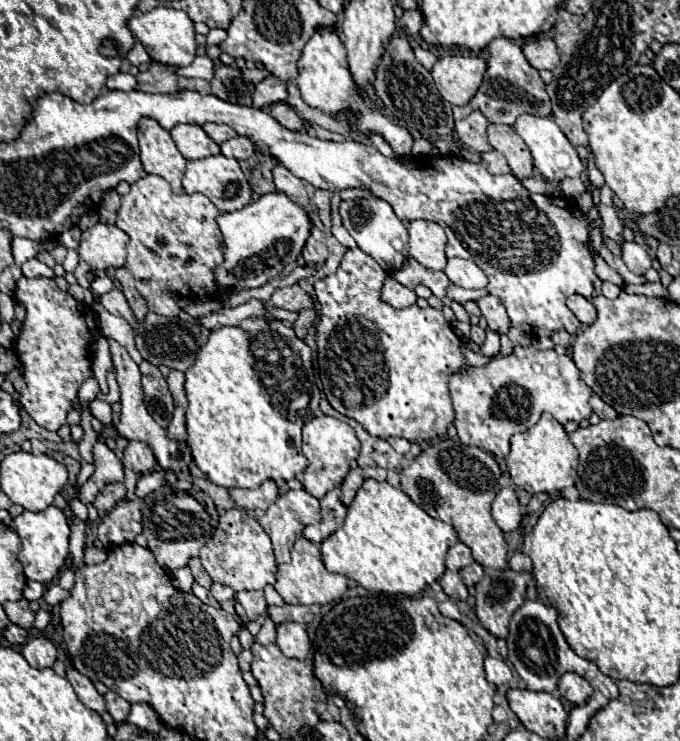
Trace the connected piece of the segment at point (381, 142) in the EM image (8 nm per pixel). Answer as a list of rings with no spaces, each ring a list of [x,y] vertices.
[[[371,133],[371,141],[373,141],[375,149],[377,149],[377,151],[381,151],[385,157],[397,157],[397,155],[395,155],[395,151],[389,147],[389,143],[387,143],[379,133]]]

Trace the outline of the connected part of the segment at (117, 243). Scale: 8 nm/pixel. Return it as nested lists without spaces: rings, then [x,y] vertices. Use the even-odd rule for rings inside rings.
[[[97,223],[83,231],[77,253],[93,269],[119,269],[125,267],[129,237],[117,227],[107,223]]]

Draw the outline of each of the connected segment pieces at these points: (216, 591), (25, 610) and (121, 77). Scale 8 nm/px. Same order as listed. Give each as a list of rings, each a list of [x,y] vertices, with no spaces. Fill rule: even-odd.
[[[213,583],[213,585],[209,587],[209,593],[211,593],[219,603],[229,601],[229,599],[235,597],[235,591],[233,591],[231,587],[227,587],[227,585],[219,585],[219,583]]]
[[[21,599],[21,601],[7,601],[3,603],[3,609],[9,617],[11,623],[23,627],[23,629],[31,629],[33,621],[35,621],[35,613],[29,609],[29,601]]]
[[[115,73],[107,77],[107,89],[121,89],[121,91],[131,91],[137,87],[137,81],[131,73]]]

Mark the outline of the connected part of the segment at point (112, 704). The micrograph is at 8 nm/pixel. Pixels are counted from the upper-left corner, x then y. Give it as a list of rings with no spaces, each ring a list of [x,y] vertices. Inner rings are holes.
[[[107,691],[105,693],[105,703],[107,703],[107,711],[111,713],[111,717],[115,719],[115,723],[125,723],[127,721],[127,715],[129,715],[129,703],[119,697],[117,693],[113,691]]]

